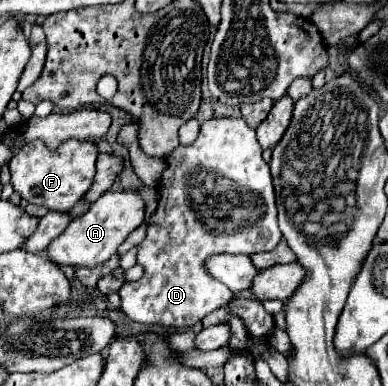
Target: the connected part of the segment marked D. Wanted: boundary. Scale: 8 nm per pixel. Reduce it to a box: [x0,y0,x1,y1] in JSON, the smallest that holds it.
[119,118,281,328]

